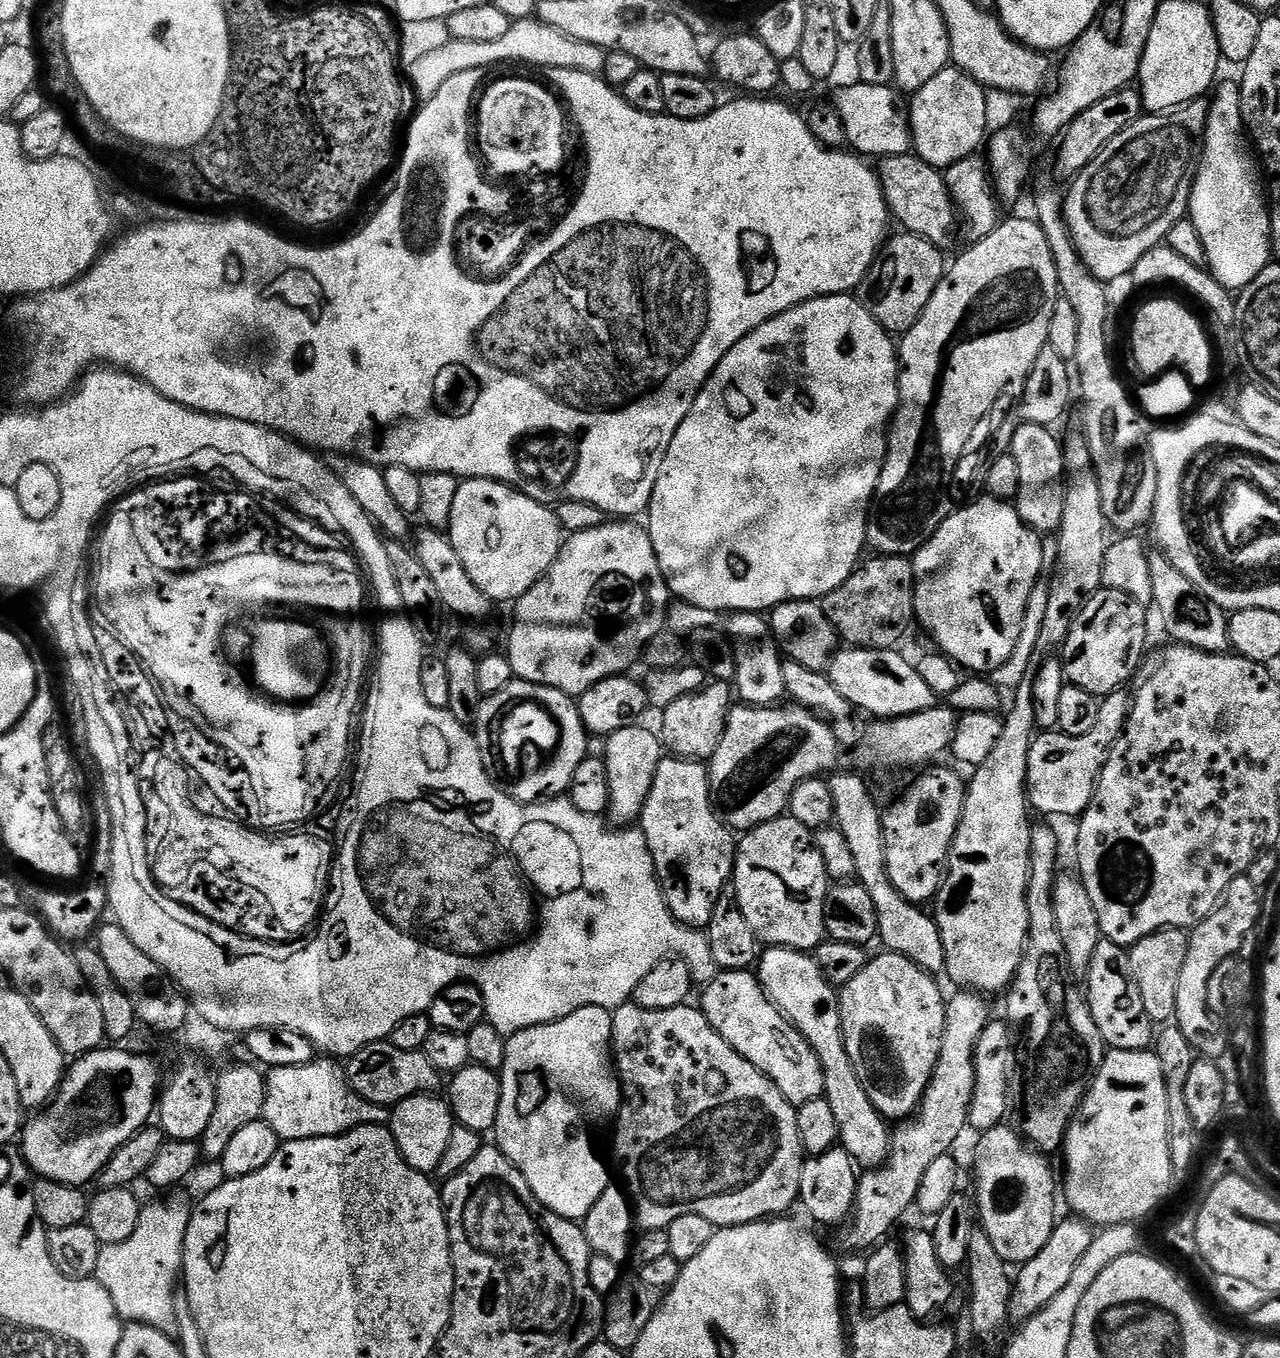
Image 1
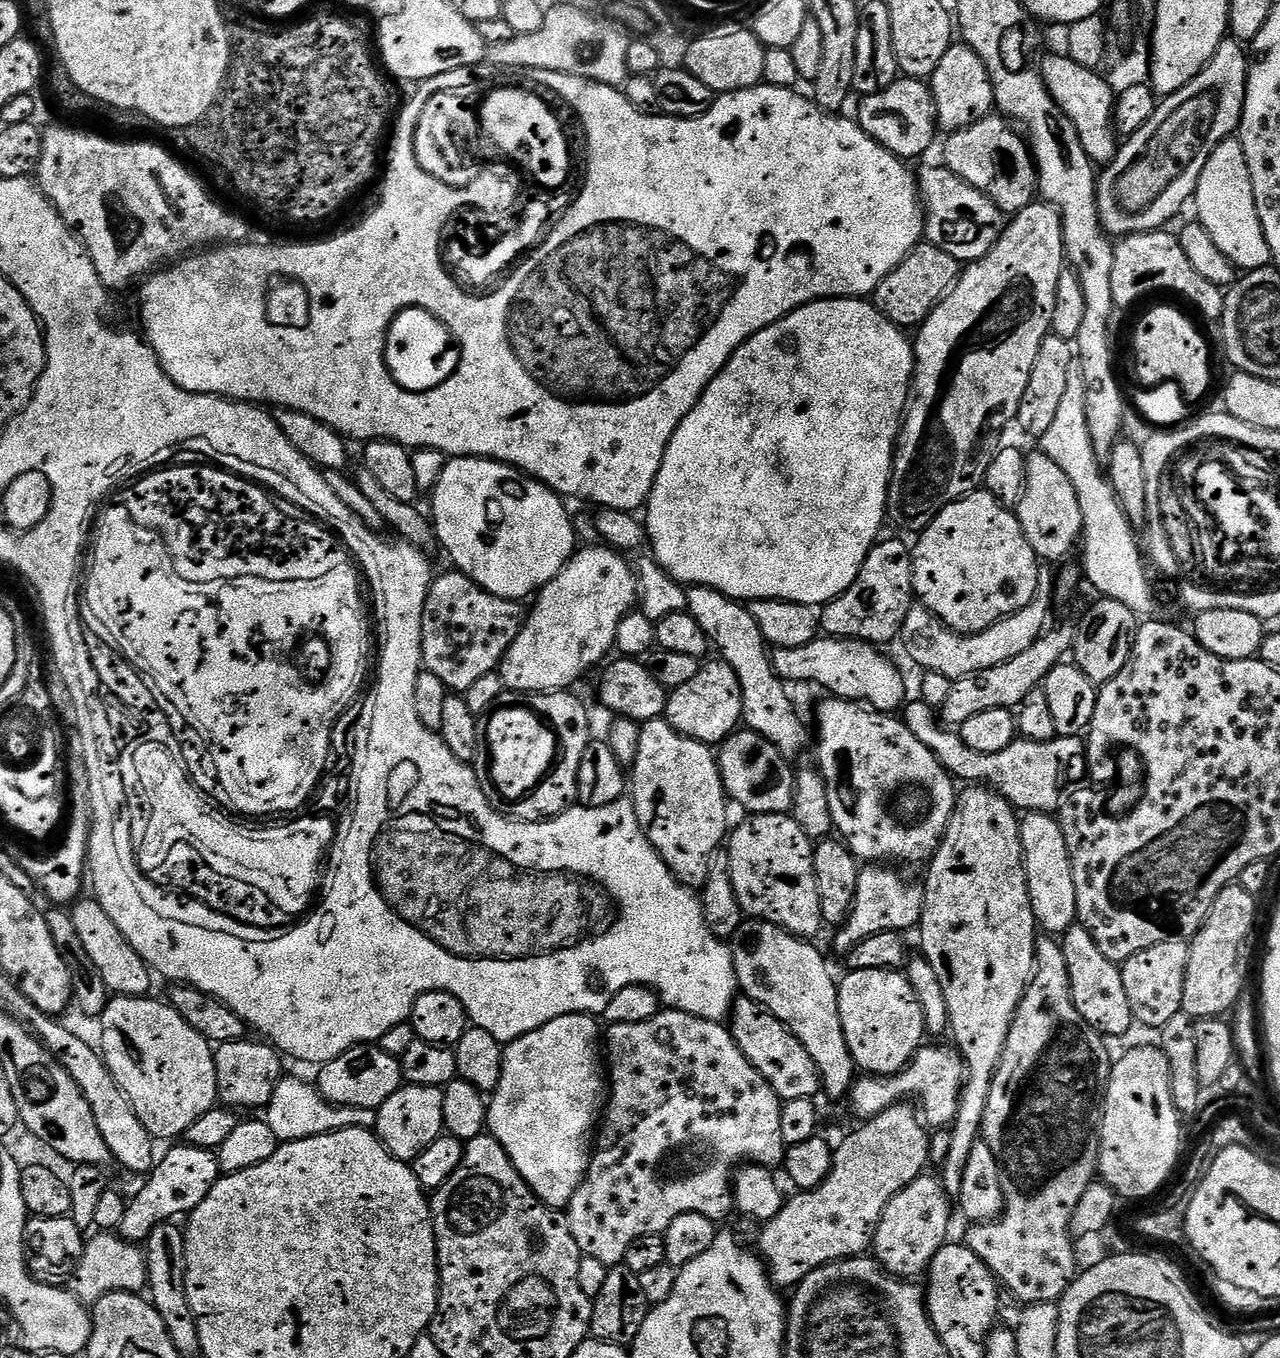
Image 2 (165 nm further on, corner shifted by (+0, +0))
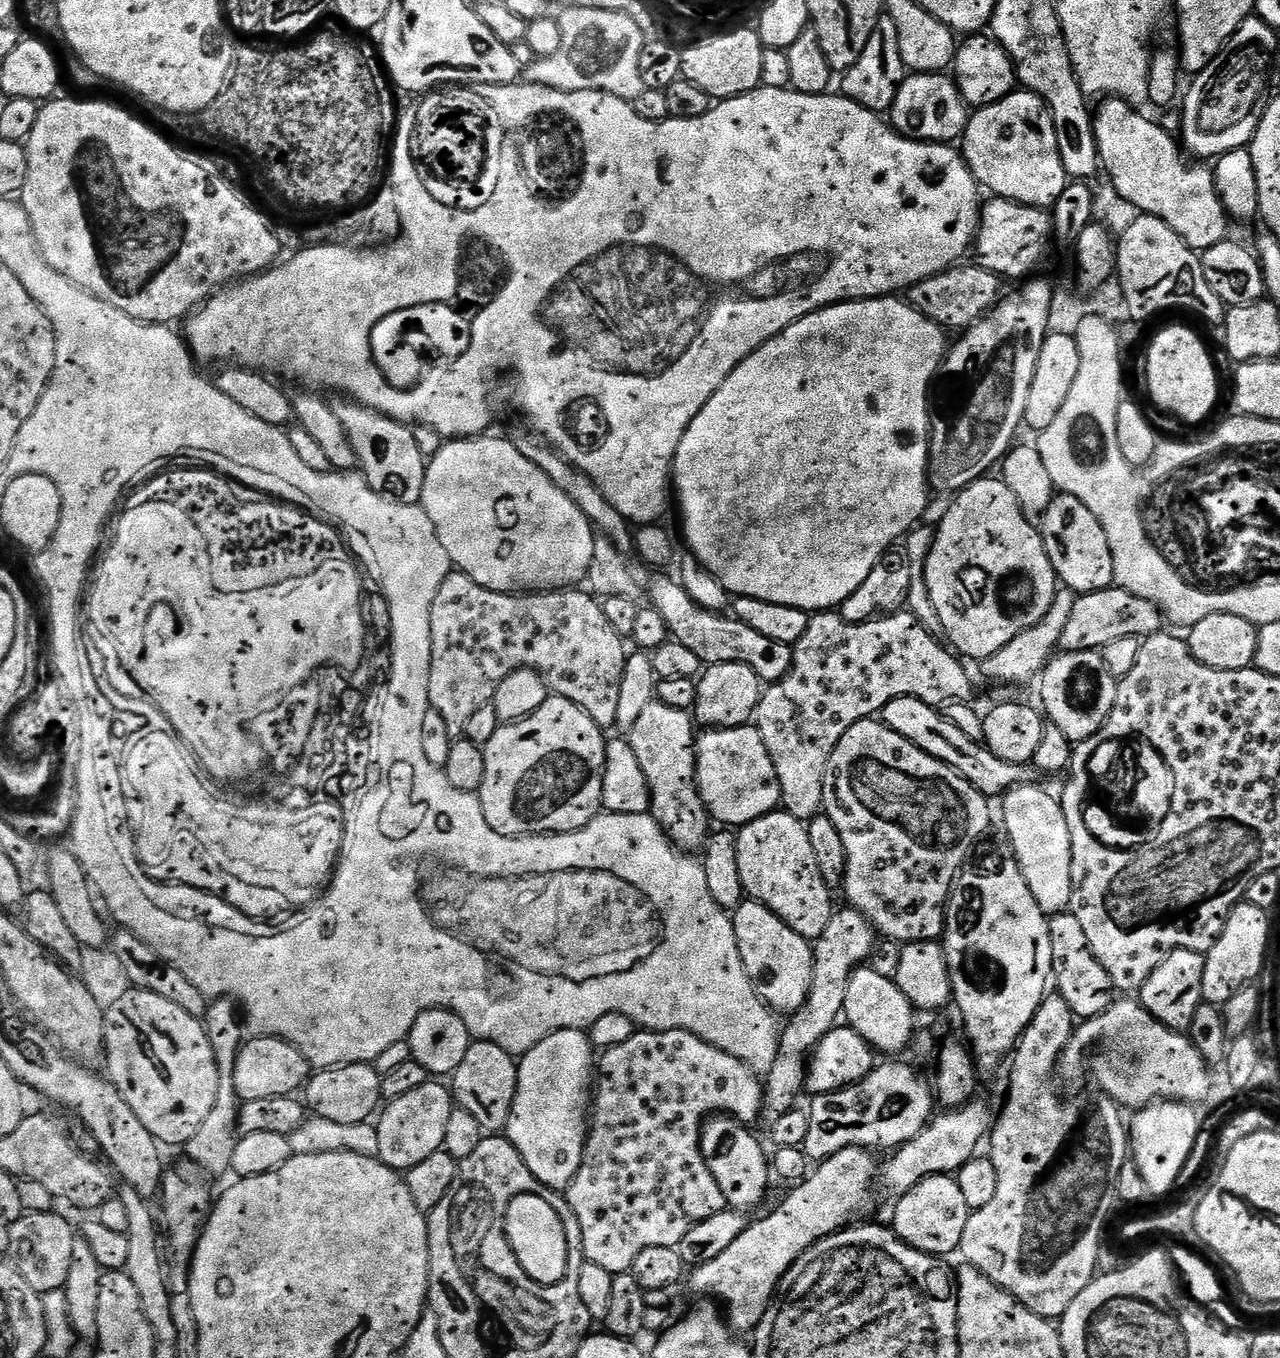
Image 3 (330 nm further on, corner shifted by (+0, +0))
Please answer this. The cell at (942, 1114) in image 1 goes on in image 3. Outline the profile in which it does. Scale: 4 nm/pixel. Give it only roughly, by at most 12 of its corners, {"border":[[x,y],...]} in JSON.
{"border":[[827,1156],[691,1269],[755,1333],[796,1259],[876,1204],[878,1160]]}

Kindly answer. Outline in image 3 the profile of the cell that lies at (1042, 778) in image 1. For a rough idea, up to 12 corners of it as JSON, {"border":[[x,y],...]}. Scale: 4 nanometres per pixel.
{"border":[[886,702],[882,722],[983,796],[1029,783],[1029,765],[966,738],[937,705]]}

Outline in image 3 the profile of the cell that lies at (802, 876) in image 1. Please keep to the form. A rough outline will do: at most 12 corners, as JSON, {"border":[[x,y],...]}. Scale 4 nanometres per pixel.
{"border":[[767,812],[736,832],[745,897],[803,940],[832,917],[805,821]]}

